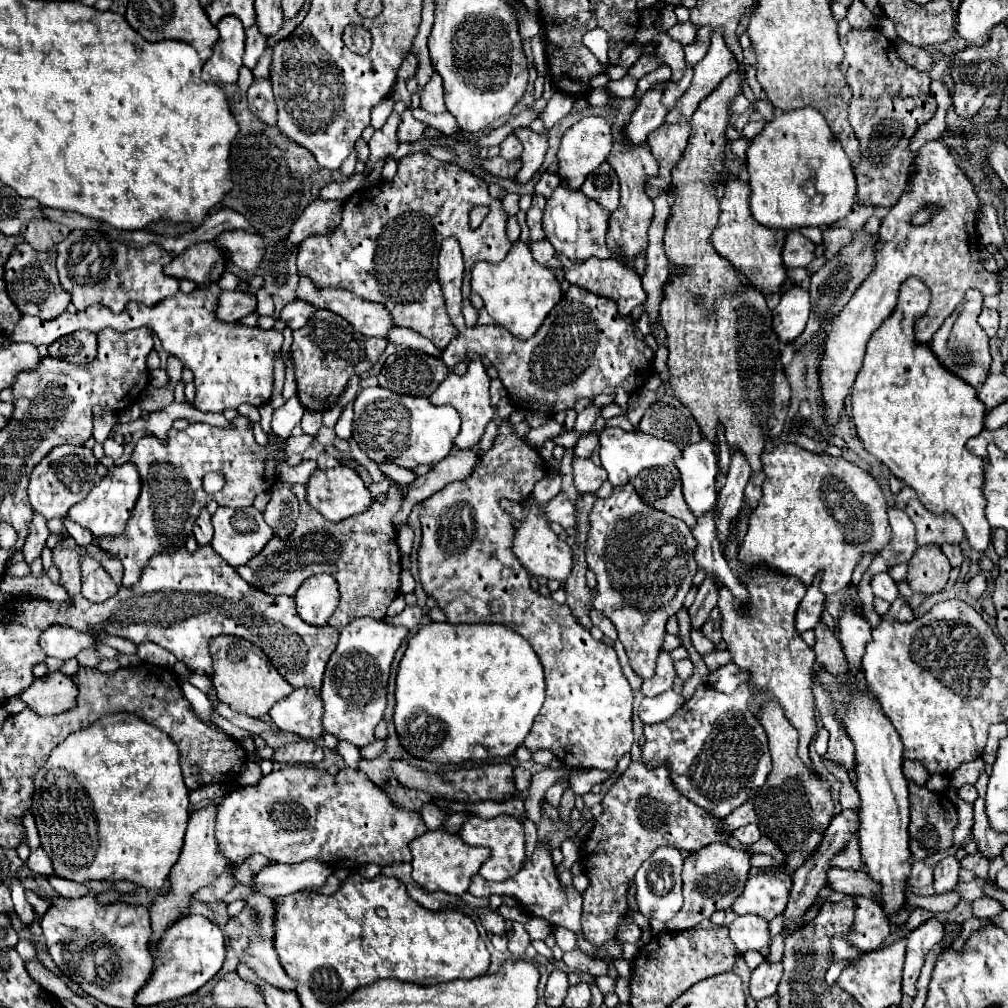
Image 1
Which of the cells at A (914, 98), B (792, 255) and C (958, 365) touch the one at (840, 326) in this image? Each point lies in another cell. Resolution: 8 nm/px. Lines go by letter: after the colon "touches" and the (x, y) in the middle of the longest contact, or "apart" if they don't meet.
A: touches (901, 195)
B: apart
C: touches (955, 309)

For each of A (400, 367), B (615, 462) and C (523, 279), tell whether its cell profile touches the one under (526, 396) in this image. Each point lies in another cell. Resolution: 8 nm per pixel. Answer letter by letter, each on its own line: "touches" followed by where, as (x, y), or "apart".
A: touches (445, 363)
B: apart
C: touches (536, 330)

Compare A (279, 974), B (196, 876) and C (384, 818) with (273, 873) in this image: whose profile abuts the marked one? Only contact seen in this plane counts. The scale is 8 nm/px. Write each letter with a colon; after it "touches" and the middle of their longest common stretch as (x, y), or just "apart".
A: touches (265, 894)
B: apart
C: touches (303, 861)

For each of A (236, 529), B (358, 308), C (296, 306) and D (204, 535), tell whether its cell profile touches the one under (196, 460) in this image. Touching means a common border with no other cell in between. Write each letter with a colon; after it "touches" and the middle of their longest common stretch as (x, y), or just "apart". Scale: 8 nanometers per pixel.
A: touches (235, 508)
B: apart
C: apart
D: touches (196, 518)

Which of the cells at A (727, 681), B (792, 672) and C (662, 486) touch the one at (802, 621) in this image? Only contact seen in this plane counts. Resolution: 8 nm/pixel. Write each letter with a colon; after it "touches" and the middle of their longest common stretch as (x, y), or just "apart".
A: apart
B: touches (796, 610)
C: apart

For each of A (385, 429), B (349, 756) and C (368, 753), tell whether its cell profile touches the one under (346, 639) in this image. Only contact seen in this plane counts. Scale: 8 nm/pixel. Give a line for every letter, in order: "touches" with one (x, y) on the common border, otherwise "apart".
A: apart
B: touches (350, 743)
C: touches (368, 744)

